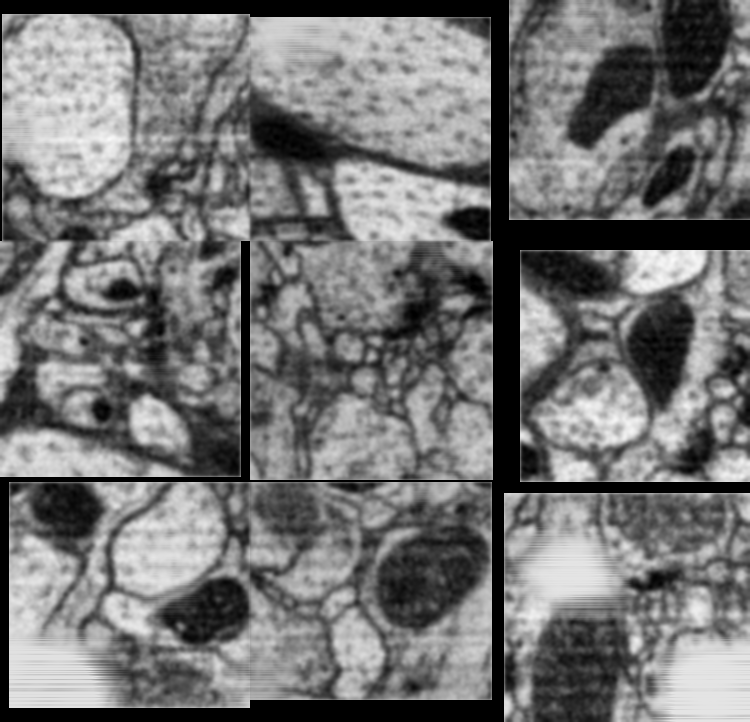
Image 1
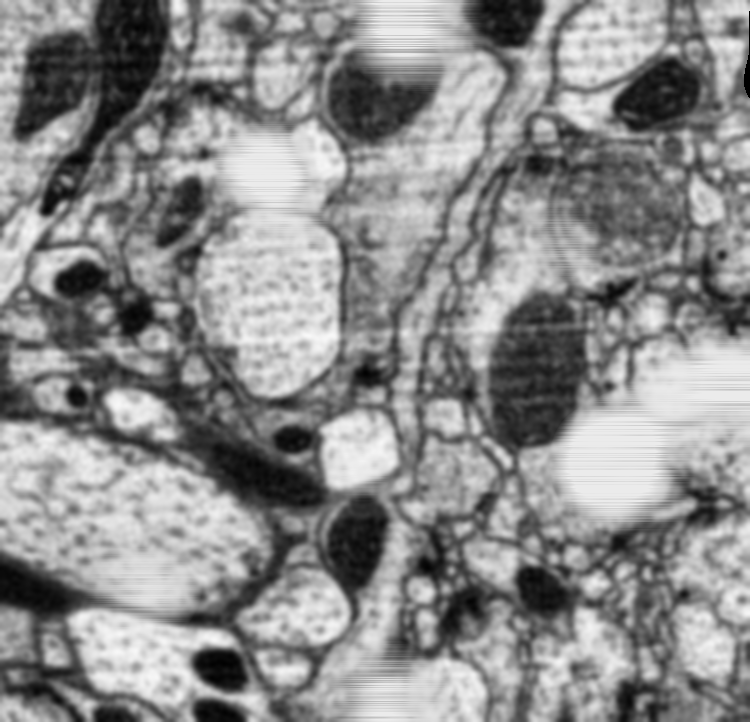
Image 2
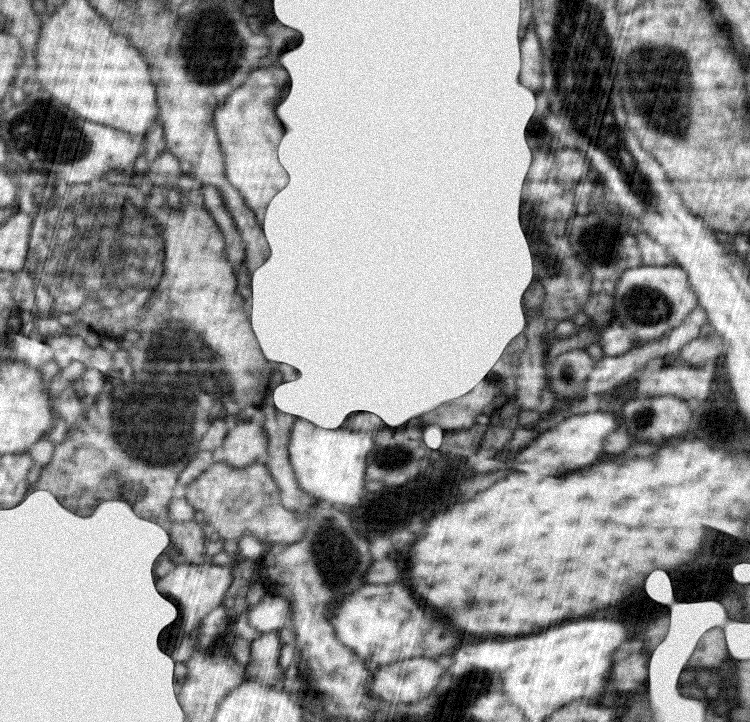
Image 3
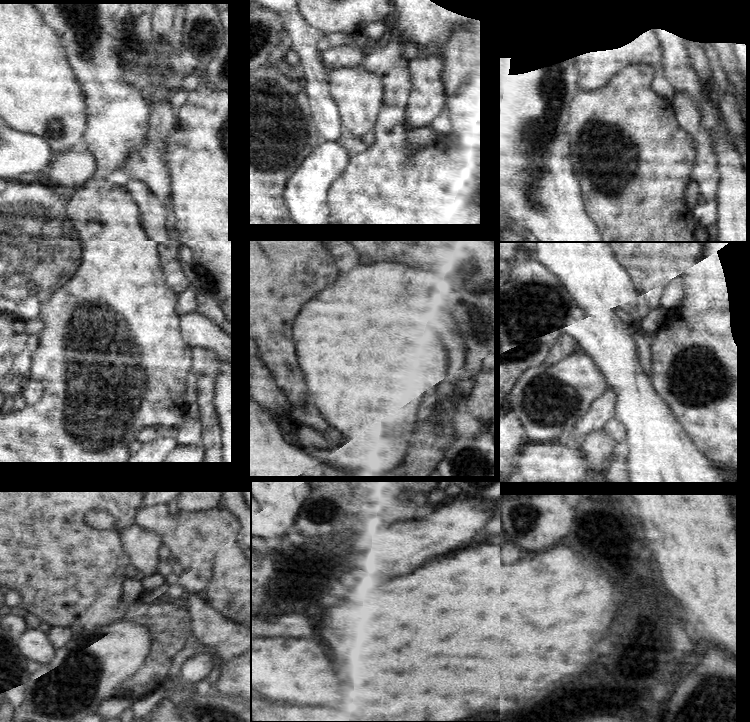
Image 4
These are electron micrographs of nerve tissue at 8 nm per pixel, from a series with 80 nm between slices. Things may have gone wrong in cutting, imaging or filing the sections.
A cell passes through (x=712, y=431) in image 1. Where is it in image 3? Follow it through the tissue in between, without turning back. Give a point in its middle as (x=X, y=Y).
(x=263, y=669)

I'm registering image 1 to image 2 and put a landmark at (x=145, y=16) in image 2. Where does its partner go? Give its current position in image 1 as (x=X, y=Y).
(x=710, y=15)

